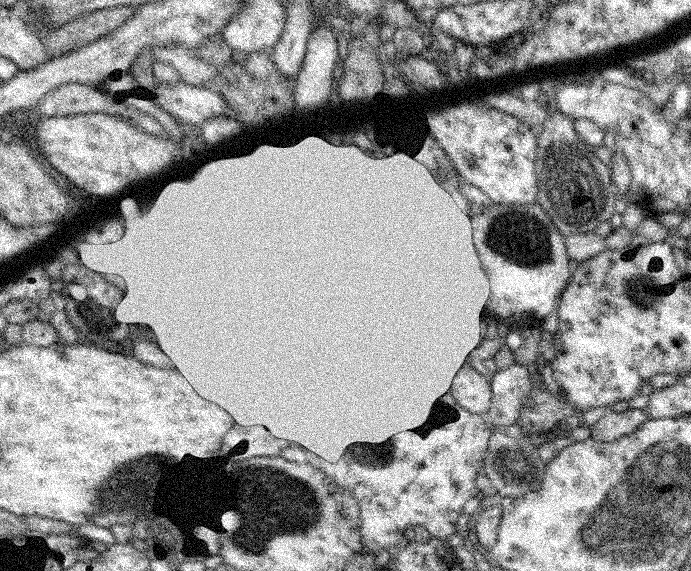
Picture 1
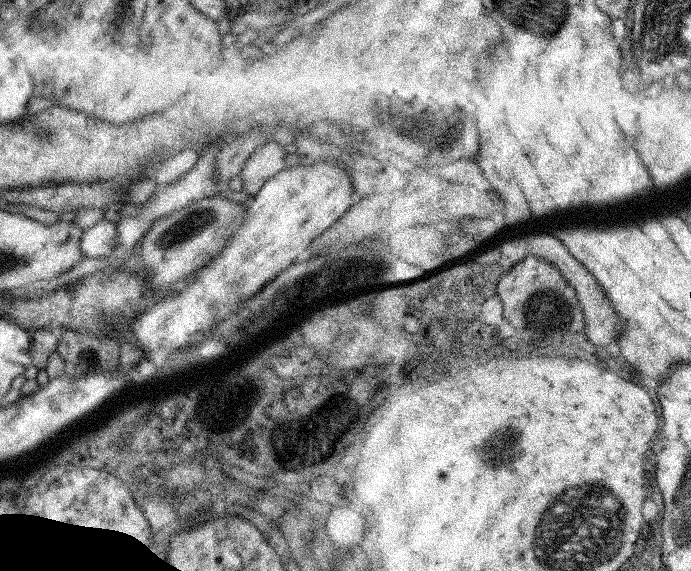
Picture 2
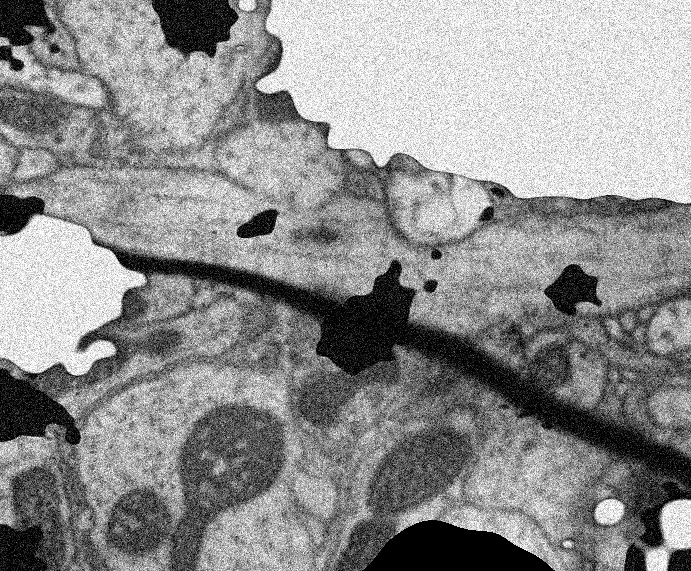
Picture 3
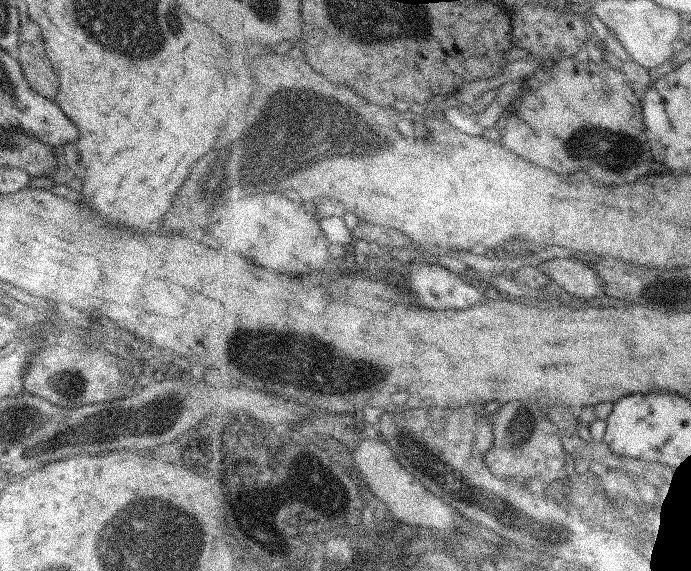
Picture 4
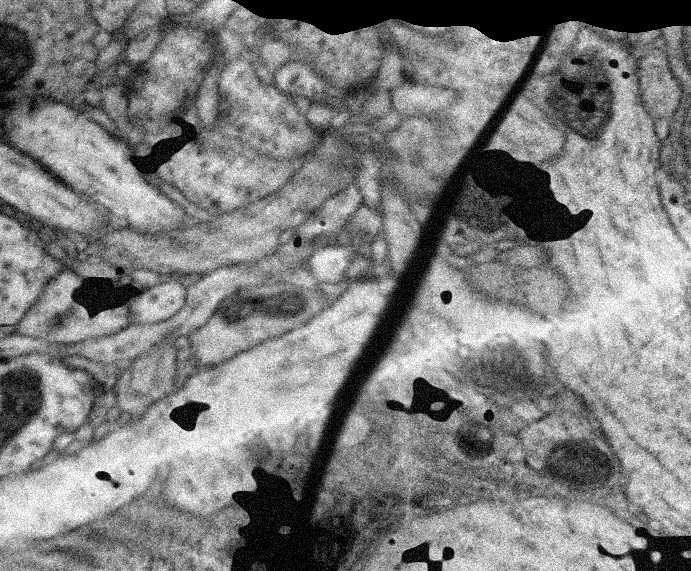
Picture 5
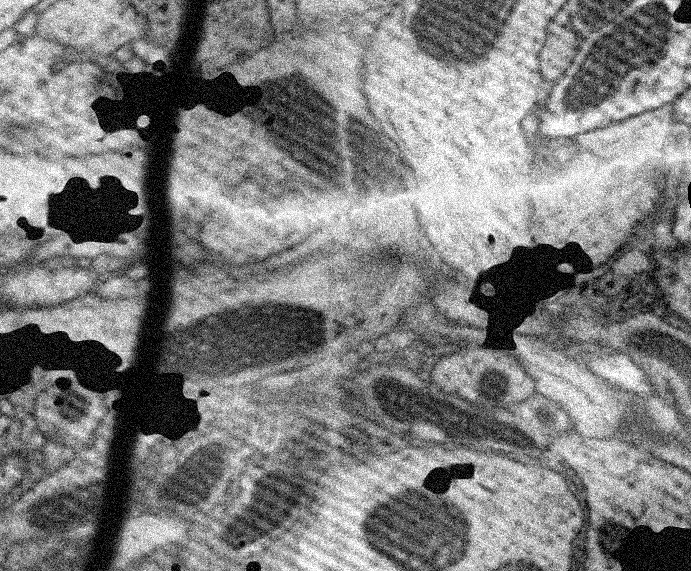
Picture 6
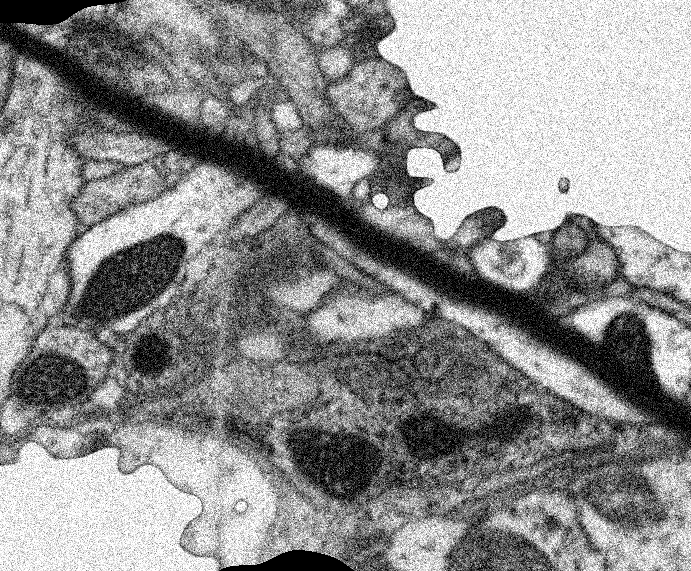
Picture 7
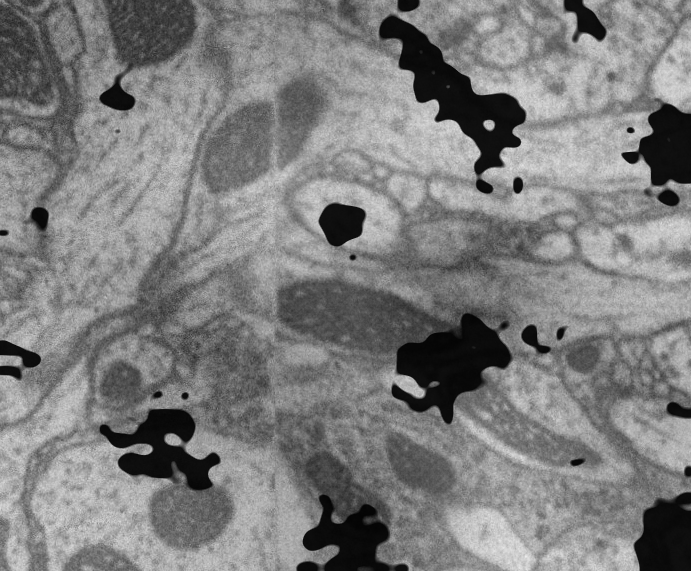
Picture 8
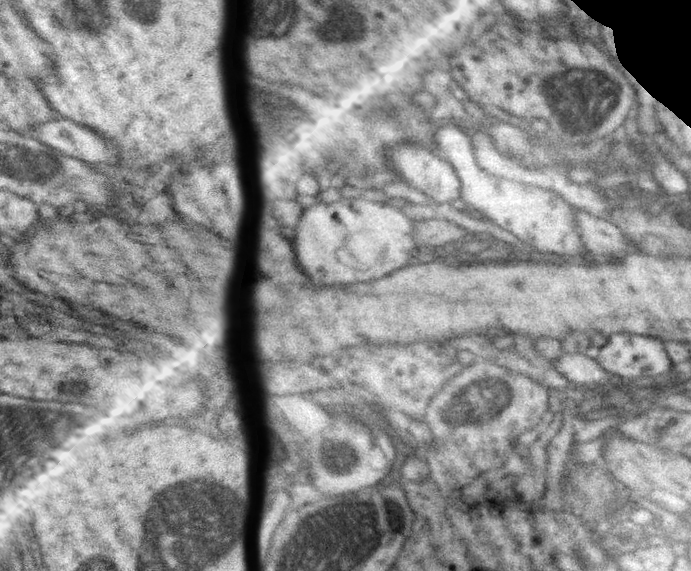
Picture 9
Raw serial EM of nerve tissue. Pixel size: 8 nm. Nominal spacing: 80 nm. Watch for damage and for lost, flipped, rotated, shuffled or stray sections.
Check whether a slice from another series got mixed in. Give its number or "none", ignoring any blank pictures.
1

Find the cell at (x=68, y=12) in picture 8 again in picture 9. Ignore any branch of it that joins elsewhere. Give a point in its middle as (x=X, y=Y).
(x=18, y=104)

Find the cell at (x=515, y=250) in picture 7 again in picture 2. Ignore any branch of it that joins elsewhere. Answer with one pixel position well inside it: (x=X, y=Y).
(x=98, y=241)

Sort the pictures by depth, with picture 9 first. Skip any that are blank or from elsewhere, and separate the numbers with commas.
9, 3, 4, 6, 8, 2, 5, 7

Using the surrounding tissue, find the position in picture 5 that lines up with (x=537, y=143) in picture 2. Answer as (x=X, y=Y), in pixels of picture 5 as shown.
(x=587, y=236)

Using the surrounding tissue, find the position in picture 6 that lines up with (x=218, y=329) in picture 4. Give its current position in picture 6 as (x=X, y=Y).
(x=336, y=313)

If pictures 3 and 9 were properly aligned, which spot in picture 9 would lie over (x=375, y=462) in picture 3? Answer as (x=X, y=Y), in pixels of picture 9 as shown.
(x=293, y=540)

